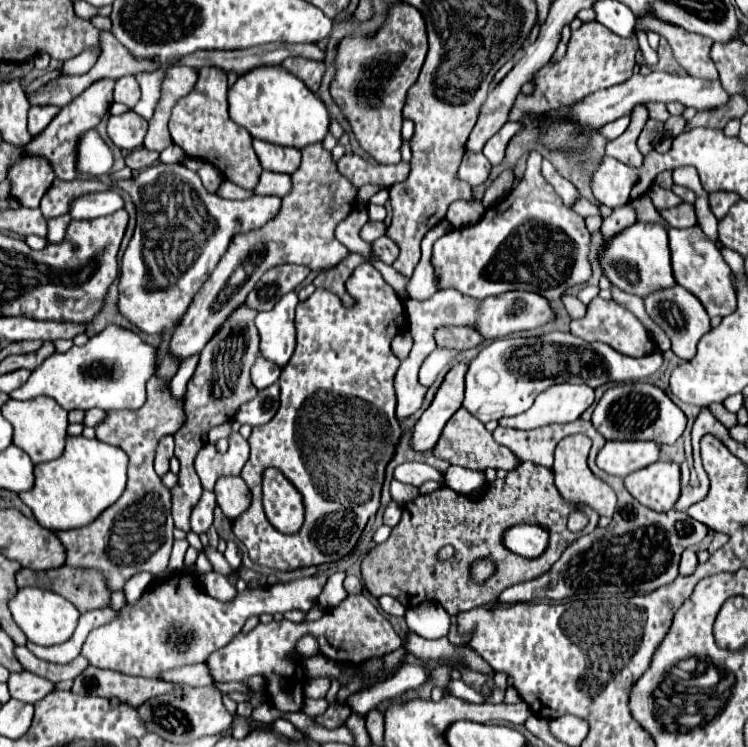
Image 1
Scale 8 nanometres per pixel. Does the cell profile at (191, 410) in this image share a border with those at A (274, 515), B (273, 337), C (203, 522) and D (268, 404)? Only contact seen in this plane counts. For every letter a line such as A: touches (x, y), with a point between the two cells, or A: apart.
A: apart
B: touches (258, 332)
C: touches (193, 509)
D: touches (243, 403)

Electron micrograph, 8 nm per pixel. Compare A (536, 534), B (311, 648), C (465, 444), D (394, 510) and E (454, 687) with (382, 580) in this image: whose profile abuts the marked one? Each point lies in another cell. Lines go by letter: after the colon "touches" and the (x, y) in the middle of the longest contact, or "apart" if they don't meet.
A: touches (520, 554)
B: apart
C: touches (515, 468)
D: touches (399, 519)
E: apart

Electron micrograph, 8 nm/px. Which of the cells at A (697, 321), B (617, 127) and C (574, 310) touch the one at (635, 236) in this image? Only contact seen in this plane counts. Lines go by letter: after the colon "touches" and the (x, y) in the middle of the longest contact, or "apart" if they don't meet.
A: touches (659, 290)
B: apart
C: apart

